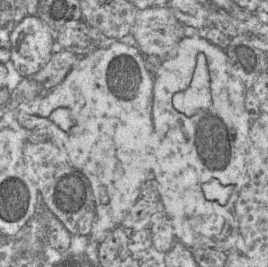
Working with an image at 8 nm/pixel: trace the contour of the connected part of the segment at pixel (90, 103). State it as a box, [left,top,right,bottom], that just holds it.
[16,36,252,250]

